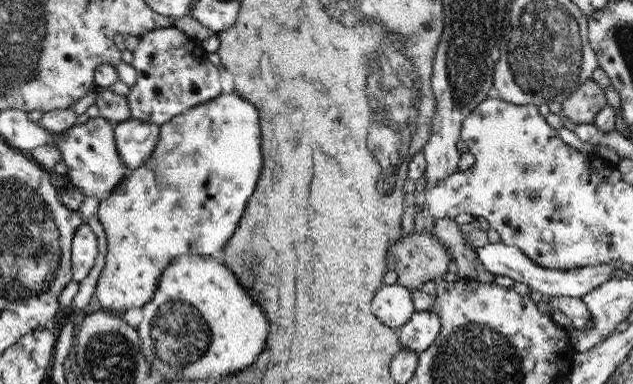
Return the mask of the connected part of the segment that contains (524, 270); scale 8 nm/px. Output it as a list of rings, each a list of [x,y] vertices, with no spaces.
[[[489,243],[475,249],[476,259],[479,259],[483,264],[483,267],[492,273],[493,275],[505,275],[510,277],[514,281],[520,281],[525,283],[531,289],[536,289],[542,295],[549,296],[571,296],[574,298],[582,298],[587,295],[591,290],[599,287],[602,283],[610,280],[617,267],[615,263],[590,265],[584,268],[577,269],[547,269],[537,265],[534,261],[531,261],[519,248],[503,244],[503,243]]]

